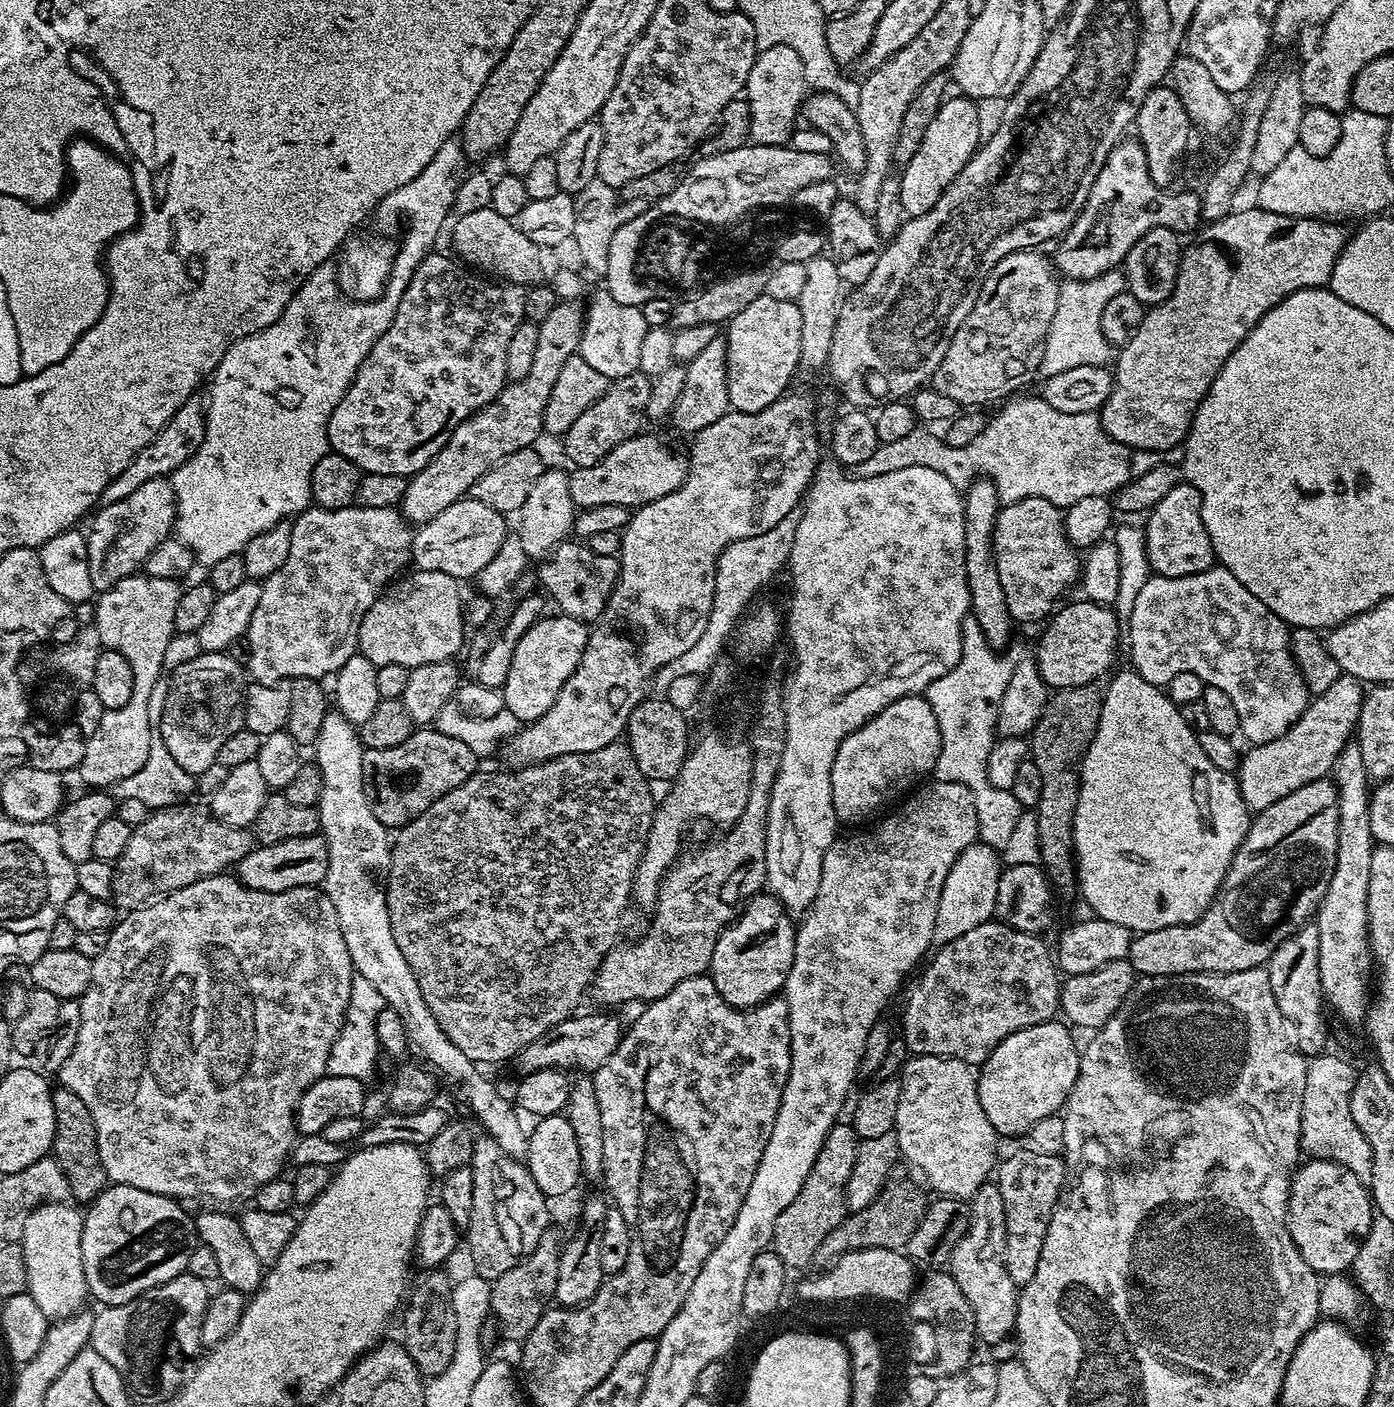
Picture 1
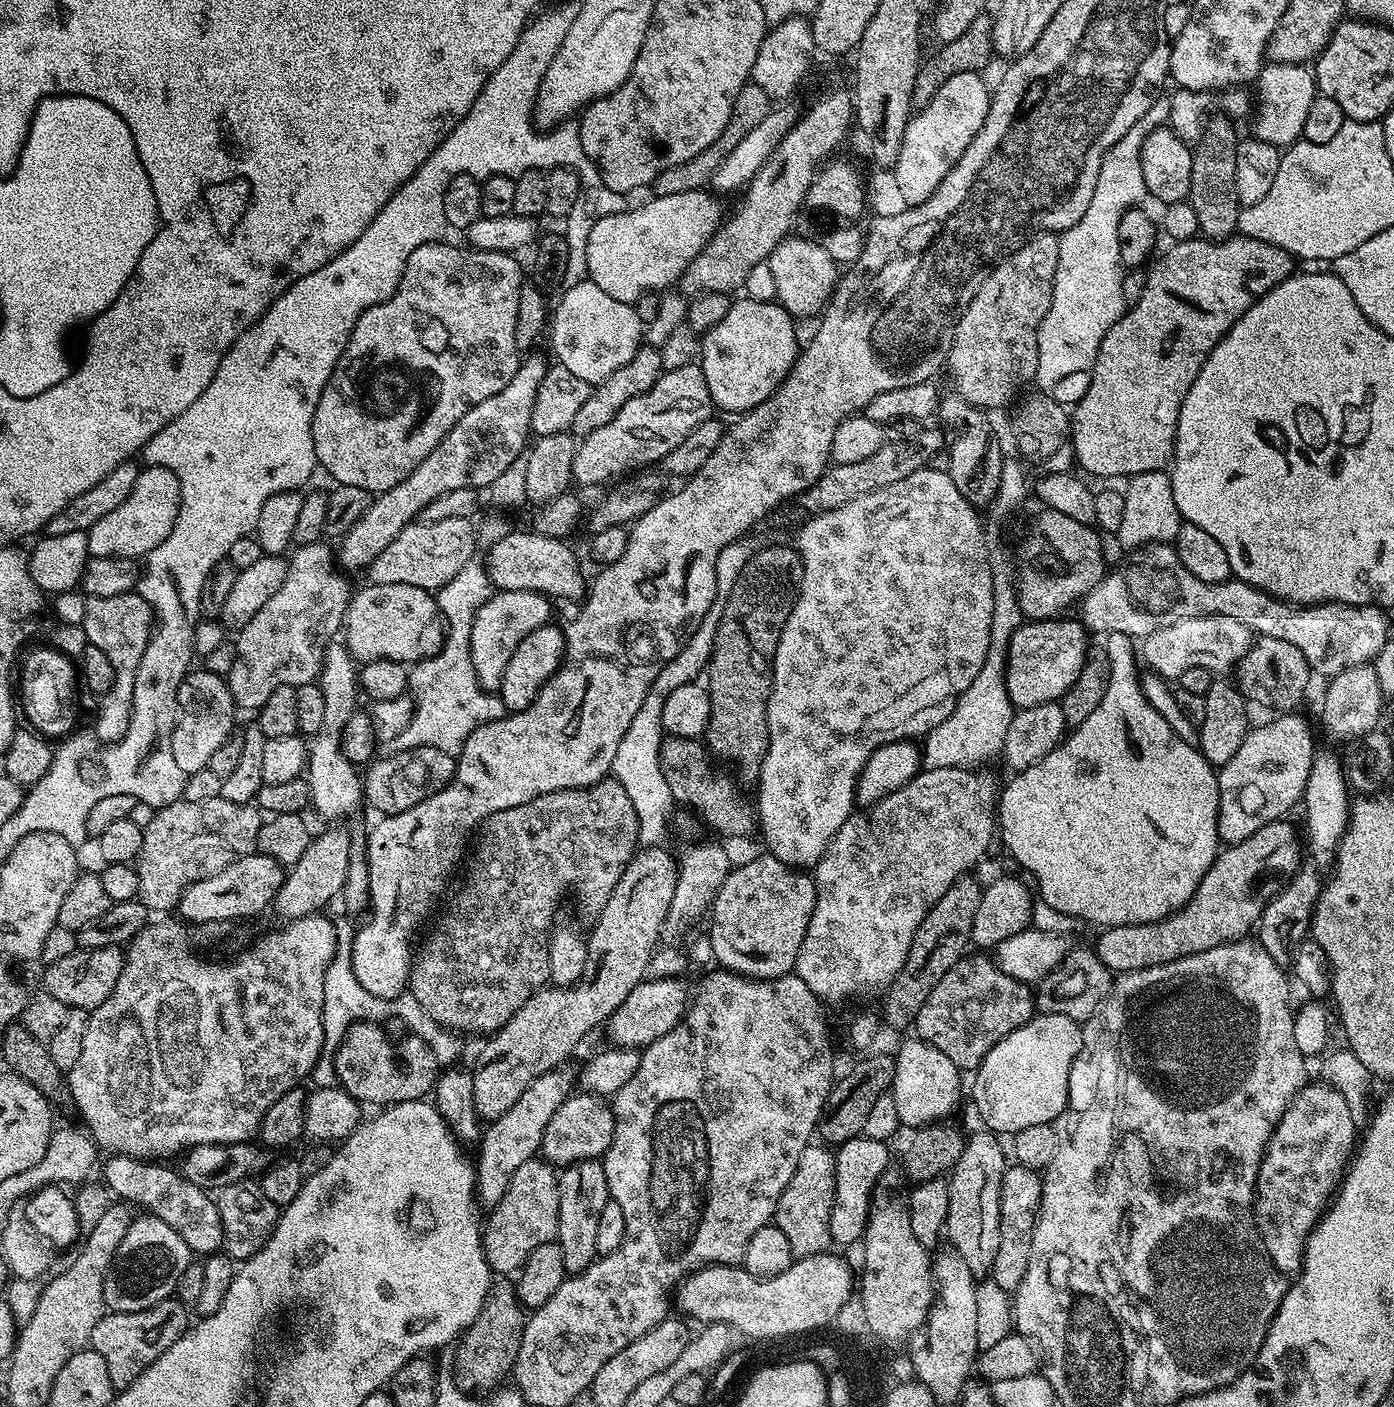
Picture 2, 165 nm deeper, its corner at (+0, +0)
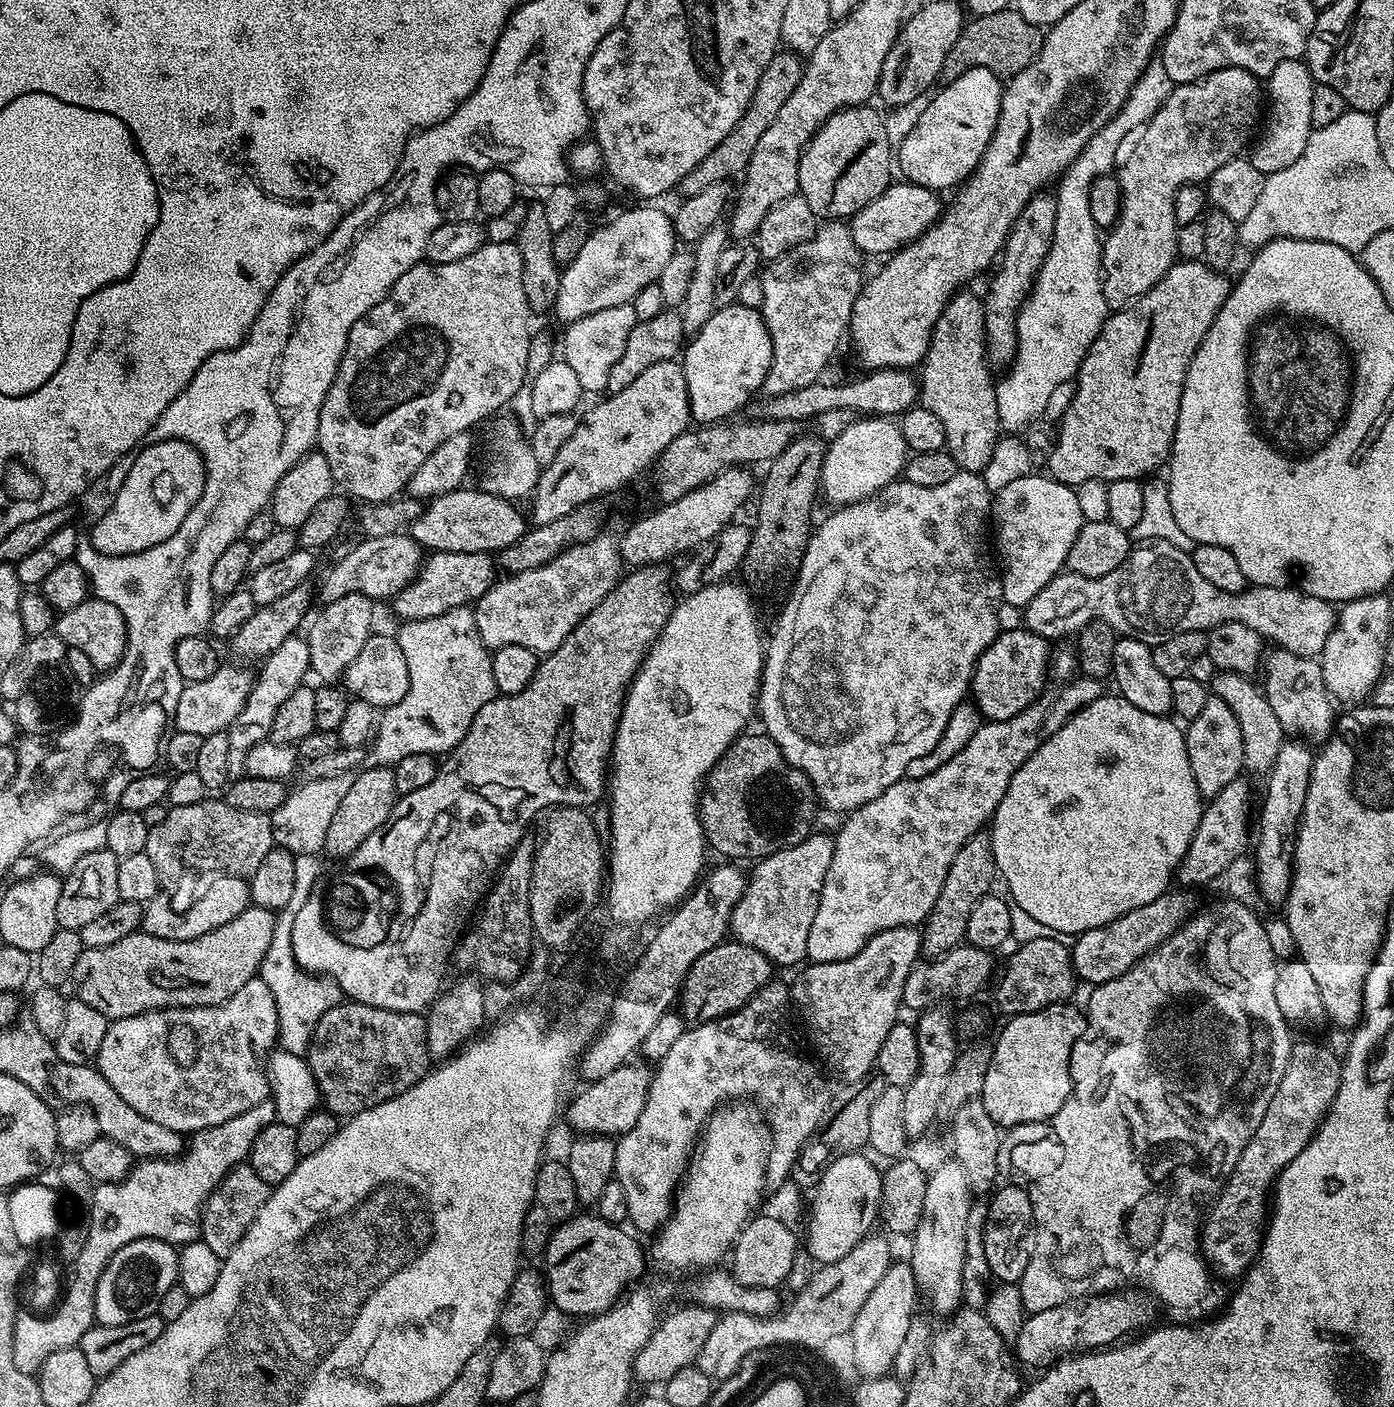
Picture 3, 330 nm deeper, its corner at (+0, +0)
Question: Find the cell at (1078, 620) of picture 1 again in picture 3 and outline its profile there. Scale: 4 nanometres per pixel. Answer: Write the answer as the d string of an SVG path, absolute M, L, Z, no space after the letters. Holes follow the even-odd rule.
M1017 626L1009 632L1008 629L1001 631L980 655L972 675L970 696L985 721L1009 720L1041 699L1047 680L1050 680L1049 641Z

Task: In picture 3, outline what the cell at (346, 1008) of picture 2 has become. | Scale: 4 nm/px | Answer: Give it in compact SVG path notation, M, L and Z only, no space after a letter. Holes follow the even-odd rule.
M281 909L276 917L274 935L270 947L262 960L258 976L269 986L274 995L275 1008L278 1010L279 1030L277 1039L281 1049L288 1053L305 1057L309 1042L312 1040L314 1026L318 1019L343 999L343 992L328 977L317 977L305 972L297 964L293 950L293 924L296 917L295 909Z

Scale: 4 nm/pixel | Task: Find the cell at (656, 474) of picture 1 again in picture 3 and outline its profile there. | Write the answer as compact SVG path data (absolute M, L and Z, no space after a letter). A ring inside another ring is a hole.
M874 368L863 373L857 380L845 384L824 384L817 382L790 394L778 394L761 399L761 404L751 405L753 417L761 420L799 420L811 421L826 410L854 410L866 418L896 418L907 408L913 407L918 400L918 380L906 368Z

